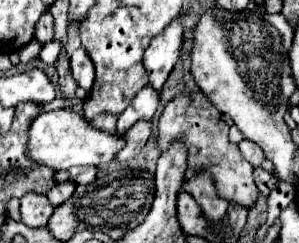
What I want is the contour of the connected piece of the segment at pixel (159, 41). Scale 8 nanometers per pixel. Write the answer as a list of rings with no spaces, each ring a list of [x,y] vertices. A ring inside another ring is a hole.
[[[176,18],[172,20],[172,24],[168,24],[168,28],[156,36],[150,46],[144,52],[144,68],[148,74],[148,84],[152,84],[152,88],[160,90],[170,74],[170,70],[174,68],[178,56],[180,56],[180,46],[182,46],[182,20]]]

